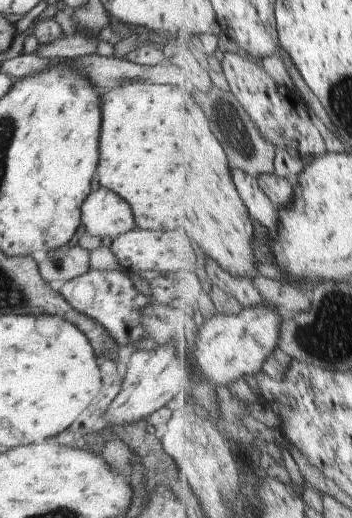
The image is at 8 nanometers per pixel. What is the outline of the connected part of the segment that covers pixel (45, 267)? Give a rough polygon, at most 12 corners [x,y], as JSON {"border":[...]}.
{"border":[[79,245],[46,253],[38,265],[53,290],[91,270]]}

